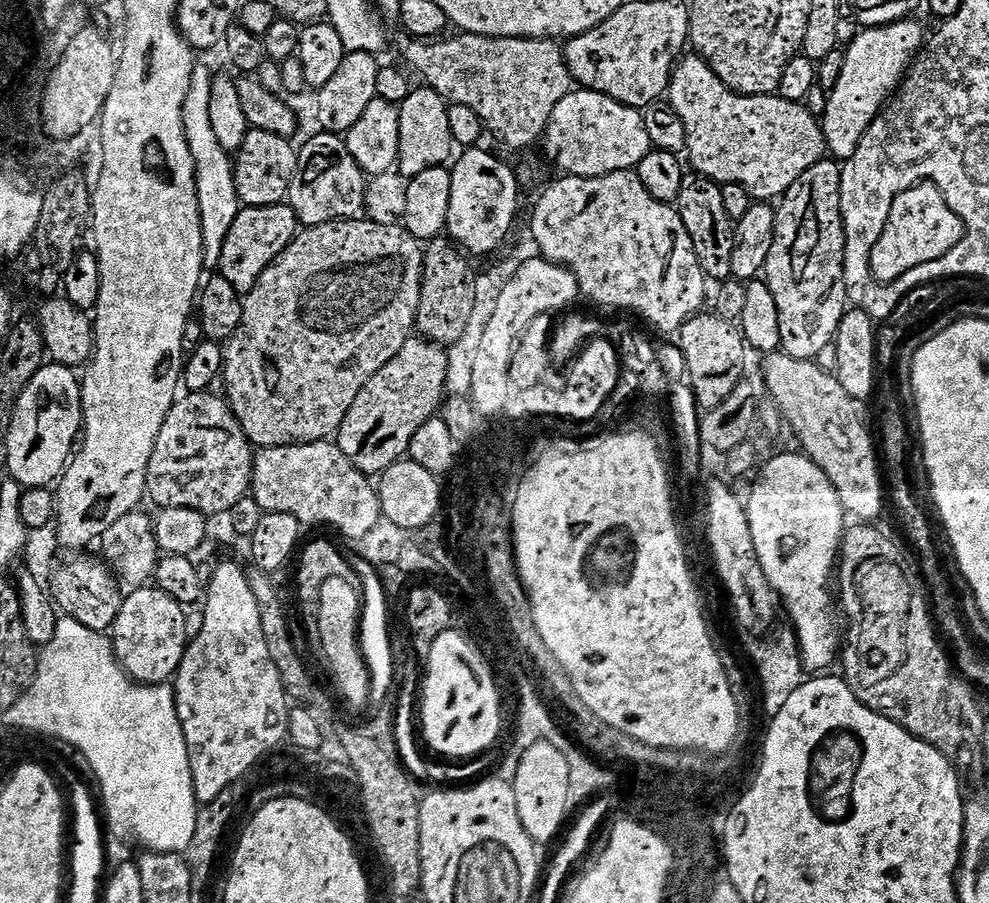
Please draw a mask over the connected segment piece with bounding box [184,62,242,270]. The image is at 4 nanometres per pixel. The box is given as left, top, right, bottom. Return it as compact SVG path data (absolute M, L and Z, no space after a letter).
M204 62L197 63L190 78L190 94L186 94L184 103L184 129L190 146L190 154L196 163L196 193L200 203L202 234L204 235L204 262L209 269L220 267L222 246L226 246L226 234L234 226L241 210L240 195L236 189L236 173L233 157L218 143L214 129L210 127L210 86L213 73L208 72Z

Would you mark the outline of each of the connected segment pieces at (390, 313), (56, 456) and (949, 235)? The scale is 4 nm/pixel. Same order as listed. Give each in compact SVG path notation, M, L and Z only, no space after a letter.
M353 218L334 220L329 224L314 225L297 231L291 246L262 273L258 283L243 297L244 313L241 324L227 339L223 349L223 391L226 393L228 405L251 444L257 449L290 447L335 437L342 426L342 418L346 418L350 406L354 406L354 398L358 398L362 386L366 386L366 382L370 382L370 378L374 378L374 374L378 374L378 370L382 370L382 366L386 366L386 362L390 362L390 358L394 358L394 354L398 354L398 350L402 350L402 346L413 335L420 287L423 285L424 251L421 241L416 240L400 222L394 225L379 225L367 218Z
M45 363L18 398L8 439L8 476L17 480L21 489L55 485L77 447L84 423L84 406L82 384L75 374L71 367Z
M913 180L906 188L910 193L905 193L903 199L892 206L888 230L882 234L872 252L871 274L877 283L890 283L916 266L940 259L944 252L952 252L963 227L961 219L950 210L935 184Z

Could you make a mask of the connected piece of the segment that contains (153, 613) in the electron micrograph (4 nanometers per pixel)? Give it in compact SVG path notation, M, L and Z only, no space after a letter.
M155 586L137 587L123 597L110 639L116 660L132 679L142 684L163 684L175 677L190 639L184 612L185 605Z

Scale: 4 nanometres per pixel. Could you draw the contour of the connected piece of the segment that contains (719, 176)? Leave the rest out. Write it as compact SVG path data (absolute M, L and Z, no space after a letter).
M688 55L674 67L667 93L669 105L686 126L686 157L695 171L719 185L742 185L753 201L772 202L783 197L810 166L825 159L821 121L812 117L803 103L783 100L778 94L743 96L732 92L705 60Z

